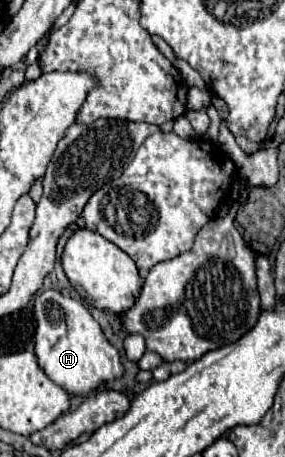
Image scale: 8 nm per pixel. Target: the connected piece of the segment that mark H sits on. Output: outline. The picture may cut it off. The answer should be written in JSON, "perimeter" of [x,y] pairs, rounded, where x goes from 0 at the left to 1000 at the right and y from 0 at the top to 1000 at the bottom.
{"perimeter":[[[151,635],[123,648],[123,696],[130,796],[235,862],[312,867],[375,836],[432,823],[439,805],[418,766],[368,740],[361,722],[284,661],[235,652],[200,635]]]}

